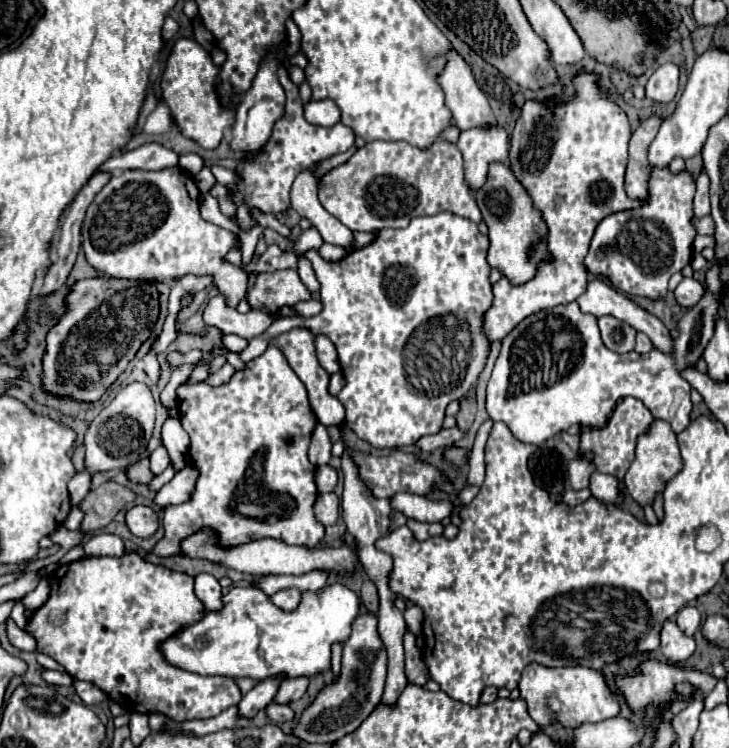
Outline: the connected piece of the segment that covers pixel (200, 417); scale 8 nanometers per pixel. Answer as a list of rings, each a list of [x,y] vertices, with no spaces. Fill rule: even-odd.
[[[268,345],[266,353],[262,353],[260,357],[252,359],[250,363],[246,363],[244,369],[236,371],[230,379],[230,383],[226,385],[220,385],[220,387],[210,387],[206,383],[196,383],[196,385],[184,385],[184,387],[178,387],[178,407],[180,407],[180,421],[182,421],[182,427],[186,429],[186,433],[190,435],[190,449],[188,449],[188,457],[190,457],[190,463],[198,469],[198,481],[196,481],[196,491],[192,495],[192,499],[184,505],[168,505],[166,511],[164,511],[164,519],[162,519],[162,525],[166,529],[166,535],[164,539],[154,547],[154,553],[162,555],[162,557],[168,557],[168,555],[180,555],[180,541],[188,535],[192,535],[194,531],[202,529],[202,527],[212,527],[214,533],[218,535],[218,541],[222,545],[238,545],[238,543],[246,543],[246,541],[252,541],[252,539],[264,539],[264,537],[274,537],[274,539],[282,539],[284,543],[290,543],[290,545],[308,545],[308,547],[316,547],[322,537],[324,537],[324,527],[314,519],[314,513],[312,513],[312,505],[318,497],[318,491],[316,491],[316,483],[314,483],[314,465],[308,461],[308,445],[310,445],[310,439],[312,439],[312,433],[318,425],[318,419],[314,415],[314,411],[310,409],[310,403],[308,403],[308,393],[306,393],[306,387],[304,383],[298,379],[298,375],[292,371],[292,367],[288,365],[286,357],[282,355],[282,351],[276,347],[276,345]],[[286,439],[292,439],[290,445],[286,445]],[[270,495],[270,499],[282,495],[282,517],[280,515],[274,515],[274,513],[268,513],[268,511],[258,511],[260,505],[264,505],[264,499]]]

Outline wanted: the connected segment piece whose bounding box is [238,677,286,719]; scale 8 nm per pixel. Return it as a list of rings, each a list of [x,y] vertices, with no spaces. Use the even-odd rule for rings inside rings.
[[[266,677],[266,679],[262,679],[262,681],[260,681],[252,691],[248,691],[248,693],[242,697],[242,701],[238,703],[240,715],[252,719],[260,709],[264,709],[268,703],[272,703],[284,679],[286,679],[286,677]]]

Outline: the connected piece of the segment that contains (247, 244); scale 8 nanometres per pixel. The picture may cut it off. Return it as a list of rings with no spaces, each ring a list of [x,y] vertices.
[[[254,227],[250,231],[240,231],[238,237],[240,237],[240,243],[242,243],[242,267],[248,265],[252,261],[252,255],[254,255],[254,249],[256,249],[256,243],[262,235],[264,227]]]

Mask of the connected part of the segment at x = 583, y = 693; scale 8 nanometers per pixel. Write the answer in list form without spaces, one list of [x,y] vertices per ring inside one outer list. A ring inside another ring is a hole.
[[[530,663],[522,671],[522,681],[518,685],[520,697],[528,703],[528,713],[538,725],[560,723],[564,727],[578,727],[582,723],[596,723],[618,715],[618,697],[606,685],[600,671],[588,667],[562,667],[550,669],[546,665]]]

